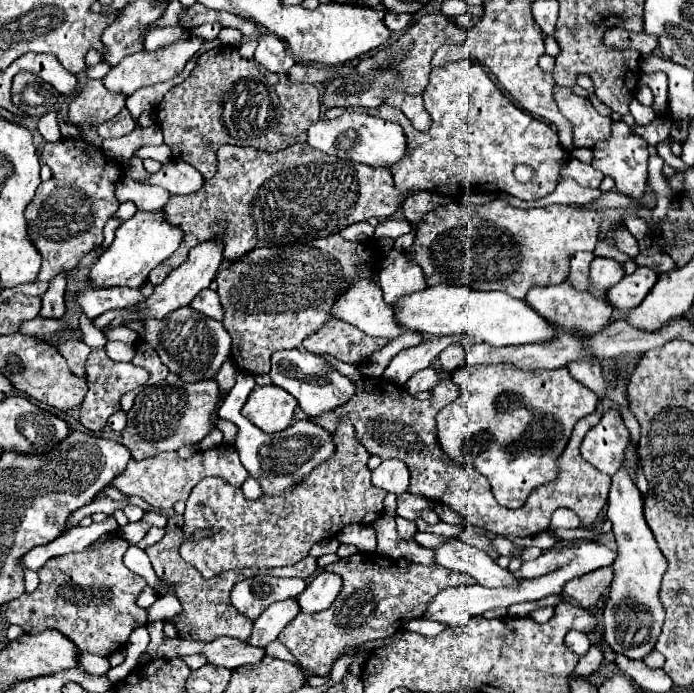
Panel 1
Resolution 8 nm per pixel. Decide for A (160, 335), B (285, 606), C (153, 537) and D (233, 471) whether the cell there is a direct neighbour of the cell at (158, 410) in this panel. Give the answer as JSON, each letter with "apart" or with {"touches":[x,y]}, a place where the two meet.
{"A":{"touches":[197,380]},"B":"apart","C":"apart","D":{"touches":[154,455]}}

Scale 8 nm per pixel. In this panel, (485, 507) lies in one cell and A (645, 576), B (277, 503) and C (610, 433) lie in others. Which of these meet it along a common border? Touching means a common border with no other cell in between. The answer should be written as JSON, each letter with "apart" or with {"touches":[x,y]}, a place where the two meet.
{"A":{"touches":[608,491]},"B":{"touches":[355,433]},"C":{"touches":[583,456]}}

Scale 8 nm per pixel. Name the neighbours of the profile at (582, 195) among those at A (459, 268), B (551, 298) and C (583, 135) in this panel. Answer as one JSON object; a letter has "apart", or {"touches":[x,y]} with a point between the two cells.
{"A":{"touches":[538,207]},"B":"apart","C":"apart"}

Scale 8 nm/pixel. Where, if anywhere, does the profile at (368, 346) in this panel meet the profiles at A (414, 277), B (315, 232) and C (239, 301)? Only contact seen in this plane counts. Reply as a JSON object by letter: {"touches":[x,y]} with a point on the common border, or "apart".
{"A":"apart","B":"apart","C":{"touches":[316,331]}}

